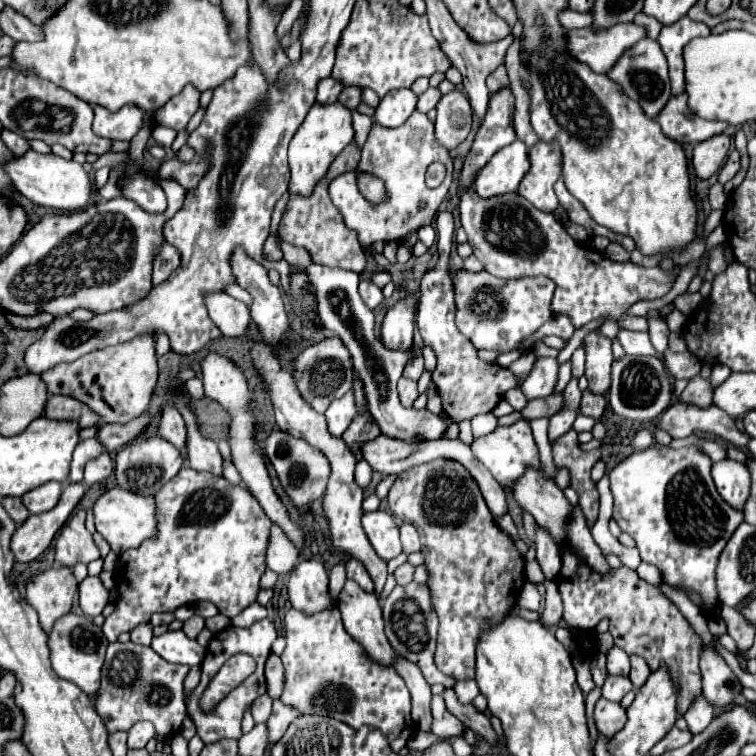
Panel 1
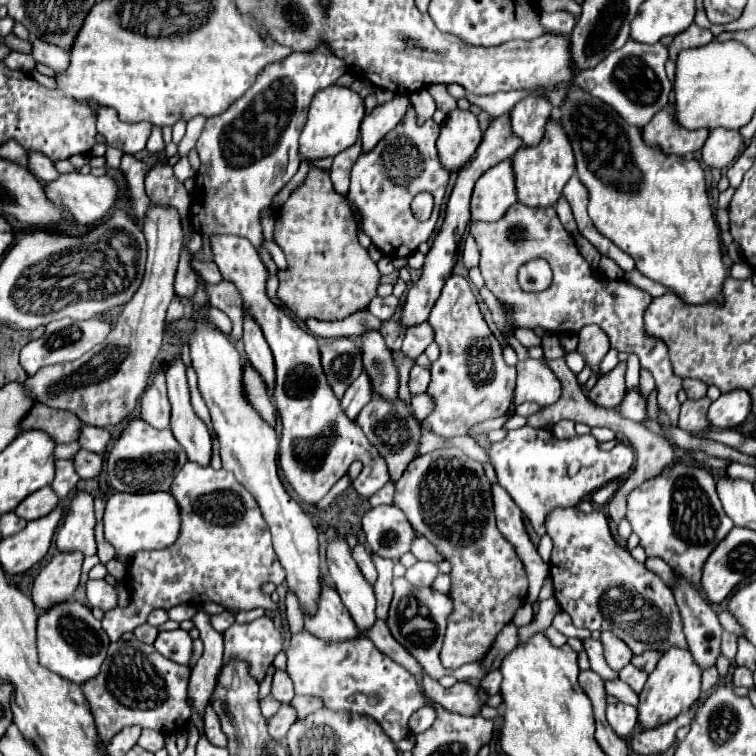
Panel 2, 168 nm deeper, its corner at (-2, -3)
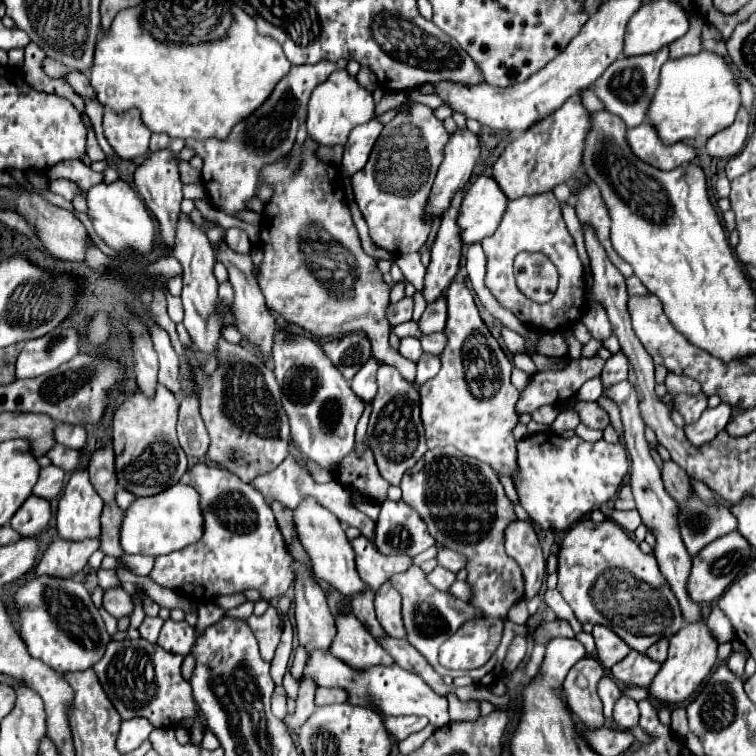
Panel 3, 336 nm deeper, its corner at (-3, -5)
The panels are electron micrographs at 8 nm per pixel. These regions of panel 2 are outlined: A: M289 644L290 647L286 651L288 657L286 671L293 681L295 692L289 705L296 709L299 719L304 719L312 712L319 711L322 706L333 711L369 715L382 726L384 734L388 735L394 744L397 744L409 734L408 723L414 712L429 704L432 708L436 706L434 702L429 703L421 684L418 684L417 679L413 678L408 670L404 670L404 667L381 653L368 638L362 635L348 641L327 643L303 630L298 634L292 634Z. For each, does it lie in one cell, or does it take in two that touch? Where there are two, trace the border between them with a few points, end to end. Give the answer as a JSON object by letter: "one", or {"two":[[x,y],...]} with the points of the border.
{"A":{"two":[[295,696],[312,694],[323,705]]}}

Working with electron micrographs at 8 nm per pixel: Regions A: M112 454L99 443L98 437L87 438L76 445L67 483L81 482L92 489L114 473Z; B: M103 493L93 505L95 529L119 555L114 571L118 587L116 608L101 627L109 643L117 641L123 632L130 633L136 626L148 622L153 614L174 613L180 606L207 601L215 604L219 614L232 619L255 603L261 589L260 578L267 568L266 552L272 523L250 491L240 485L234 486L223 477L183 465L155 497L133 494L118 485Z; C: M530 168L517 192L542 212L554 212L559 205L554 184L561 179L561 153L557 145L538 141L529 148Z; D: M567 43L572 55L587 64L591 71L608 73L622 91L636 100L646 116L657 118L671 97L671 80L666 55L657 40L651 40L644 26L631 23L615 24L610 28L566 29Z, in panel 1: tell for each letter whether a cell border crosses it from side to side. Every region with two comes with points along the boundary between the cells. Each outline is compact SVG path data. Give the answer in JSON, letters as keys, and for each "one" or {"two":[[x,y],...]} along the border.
{"A":{"two":[[106,453],[100,453],[85,465],[82,475],[83,480]]},"B":{"two":[[155,497],[156,526],[153,535],[119,555]]},"C":"one","D":{"two":[[648,38],[640,39],[606,72]]}}

